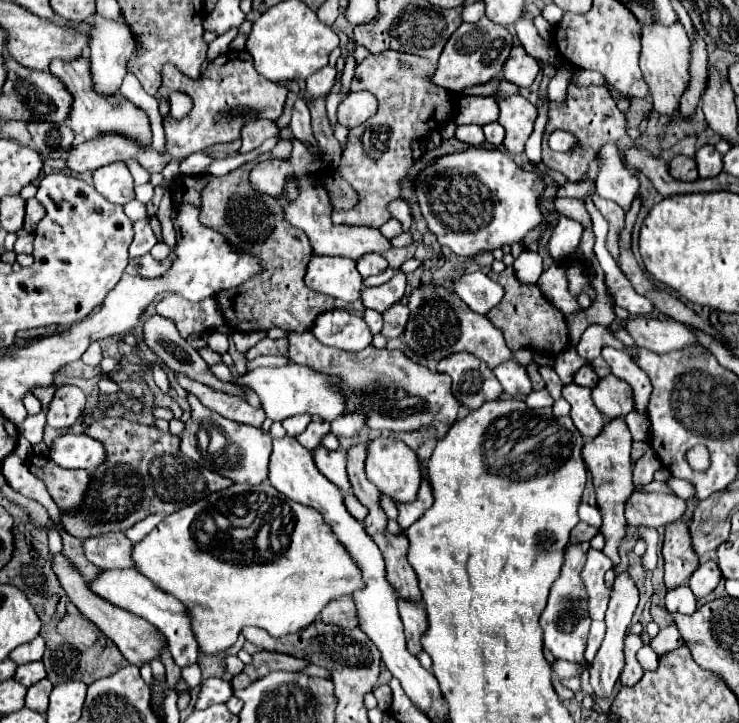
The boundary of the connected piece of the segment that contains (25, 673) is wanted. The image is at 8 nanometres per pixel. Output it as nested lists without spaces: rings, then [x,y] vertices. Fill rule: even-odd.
[[[42,661],[38,663],[28,663],[28,665],[20,665],[14,673],[14,679],[20,681],[24,687],[30,687],[34,683],[38,683],[40,679],[46,677],[46,671],[44,671],[44,665]]]

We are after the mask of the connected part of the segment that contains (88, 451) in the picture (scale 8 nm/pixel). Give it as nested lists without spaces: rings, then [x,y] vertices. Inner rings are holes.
[[[60,435],[50,447],[50,457],[56,465],[66,469],[94,471],[104,461],[104,447],[88,435]]]

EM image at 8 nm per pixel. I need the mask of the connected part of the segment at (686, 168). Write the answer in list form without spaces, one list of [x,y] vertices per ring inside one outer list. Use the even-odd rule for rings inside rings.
[[[678,155],[678,157],[674,157],[670,161],[670,173],[672,173],[672,177],[676,177],[680,181],[696,181],[696,179],[700,179],[696,161],[690,159],[690,157],[684,157],[684,155]]]

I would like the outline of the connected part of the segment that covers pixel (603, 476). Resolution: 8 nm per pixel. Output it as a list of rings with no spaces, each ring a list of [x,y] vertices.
[[[612,419],[604,425],[602,433],[596,435],[592,441],[588,441],[582,447],[582,457],[586,461],[586,467],[592,475],[594,481],[594,489],[596,489],[596,501],[602,513],[602,527],[600,533],[606,537],[606,545],[602,549],[602,553],[606,553],[616,565],[620,563],[620,555],[618,555],[618,547],[626,537],[626,517],[624,517],[624,509],[626,509],[626,501],[628,497],[634,493],[634,485],[632,485],[632,459],[630,459],[630,449],[632,449],[632,437],[628,431],[628,425],[624,419]]]

